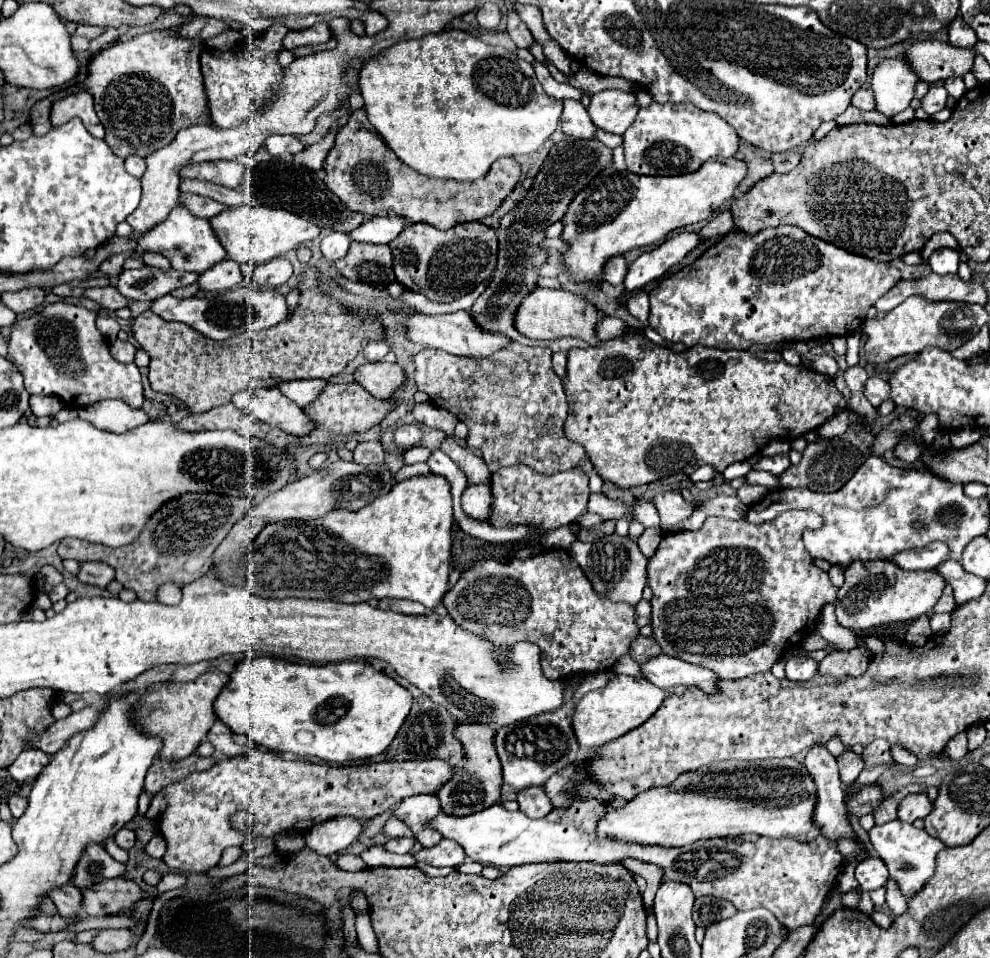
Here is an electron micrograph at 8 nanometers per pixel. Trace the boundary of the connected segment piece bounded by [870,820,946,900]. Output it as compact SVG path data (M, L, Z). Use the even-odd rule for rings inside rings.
M892 820L888 824L874 826L870 830L870 842L872 842L874 850L878 852L878 856L884 860L884 864L888 866L890 878L898 884L898 888L906 900L910 900L910 896L916 896L922 890L922 884L926 884L926 880L930 880L930 876L934 876L936 856L940 850L946 848L938 838L932 838L924 830L914 828L912 824L904 824L900 820Z

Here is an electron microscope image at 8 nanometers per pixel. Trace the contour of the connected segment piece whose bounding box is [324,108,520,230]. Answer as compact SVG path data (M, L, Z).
M364 108L352 110L348 122L338 130L336 144L324 160L326 186L350 210L370 216L406 216L412 222L434 224L448 230L458 222L480 220L500 208L504 198L520 180L520 164L514 158L500 158L490 172L474 182L430 178L400 162L386 142L372 130Z

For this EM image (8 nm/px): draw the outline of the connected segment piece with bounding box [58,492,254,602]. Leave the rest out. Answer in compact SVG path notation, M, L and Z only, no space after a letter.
M182 494L168 500L150 516L142 534L122 548L108 548L102 544L92 544L80 538L64 538L58 544L60 558L74 558L78 562L104 562L116 570L116 580L134 590L140 600L156 602L158 588L174 582L178 588L194 582L212 568L212 554L226 538L230 528L254 510L250 498L230 498L222 494Z

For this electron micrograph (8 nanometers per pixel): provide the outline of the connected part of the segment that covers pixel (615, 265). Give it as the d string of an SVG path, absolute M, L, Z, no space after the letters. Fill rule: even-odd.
M612 256L608 262L606 262L606 268L604 268L604 280L614 284L614 286L620 286L624 282L624 276L626 276L626 262L622 256Z

